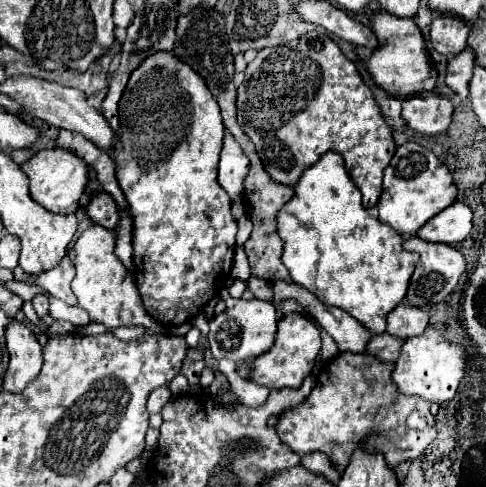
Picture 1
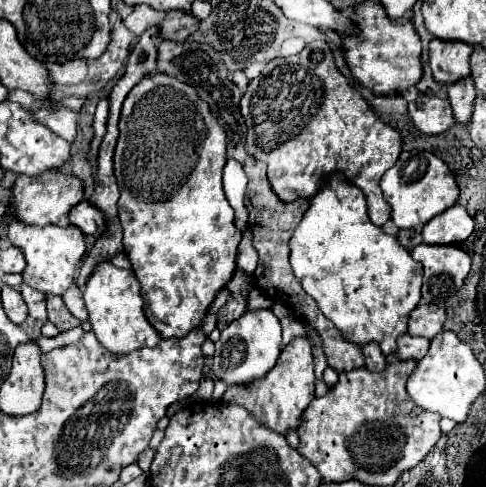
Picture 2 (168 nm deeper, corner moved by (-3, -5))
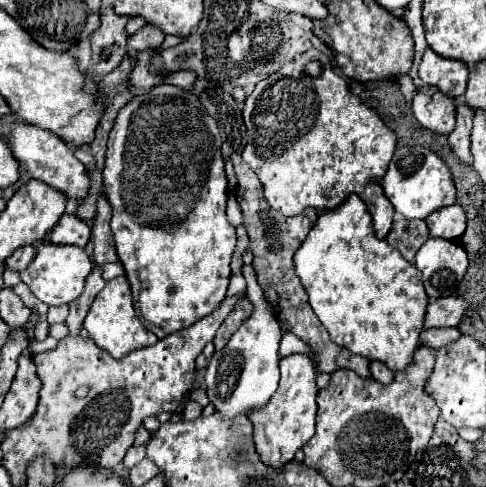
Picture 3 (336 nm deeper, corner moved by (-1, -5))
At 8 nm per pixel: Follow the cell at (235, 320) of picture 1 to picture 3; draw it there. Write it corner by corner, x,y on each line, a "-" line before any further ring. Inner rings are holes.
243,266
241,274
247,280
247,298
253,302
255,312
231,336
227,346
211,356
205,372
209,402
215,406
215,412
225,420
263,408
271,400
279,384
279,340
281,340
279,322
273,310
265,306
261,286
255,280
253,268

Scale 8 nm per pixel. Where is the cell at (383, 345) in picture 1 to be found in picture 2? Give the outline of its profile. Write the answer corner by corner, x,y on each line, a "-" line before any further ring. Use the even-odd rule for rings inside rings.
403,334
397,338
395,354
399,360
409,360
409,358
419,360
427,352
427,346
429,346
427,338
411,338
409,334

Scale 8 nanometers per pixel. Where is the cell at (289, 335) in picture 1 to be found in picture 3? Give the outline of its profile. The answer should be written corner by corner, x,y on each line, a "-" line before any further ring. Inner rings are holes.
291,354
279,362
281,366
281,382
269,404
261,410
249,412
249,420
253,422
253,440
255,448
261,454
261,460
281,470
287,462
293,460
295,452
303,448
311,436
315,434
315,412
317,412
317,386
315,386
315,370
313,362
305,358
305,354

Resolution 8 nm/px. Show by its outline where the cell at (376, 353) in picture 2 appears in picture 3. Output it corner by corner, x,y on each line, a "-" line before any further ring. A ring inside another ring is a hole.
371,362
371,374
375,380
379,380
381,384
391,384
395,378
395,372
389,370
383,362

